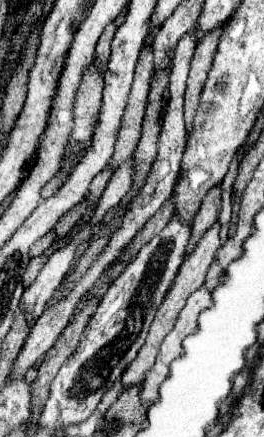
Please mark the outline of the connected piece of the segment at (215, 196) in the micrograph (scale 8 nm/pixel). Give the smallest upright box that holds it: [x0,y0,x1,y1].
[187,186,221,254]

